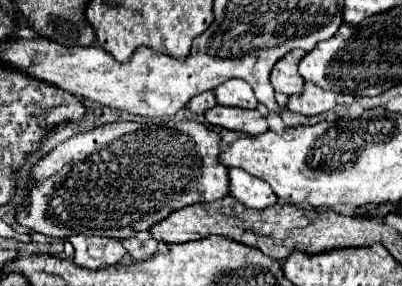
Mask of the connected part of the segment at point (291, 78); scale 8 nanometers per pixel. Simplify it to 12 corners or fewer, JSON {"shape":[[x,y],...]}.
{"shape":[[293,49],[271,71],[275,91],[297,95],[305,81],[297,65],[305,51]]}

